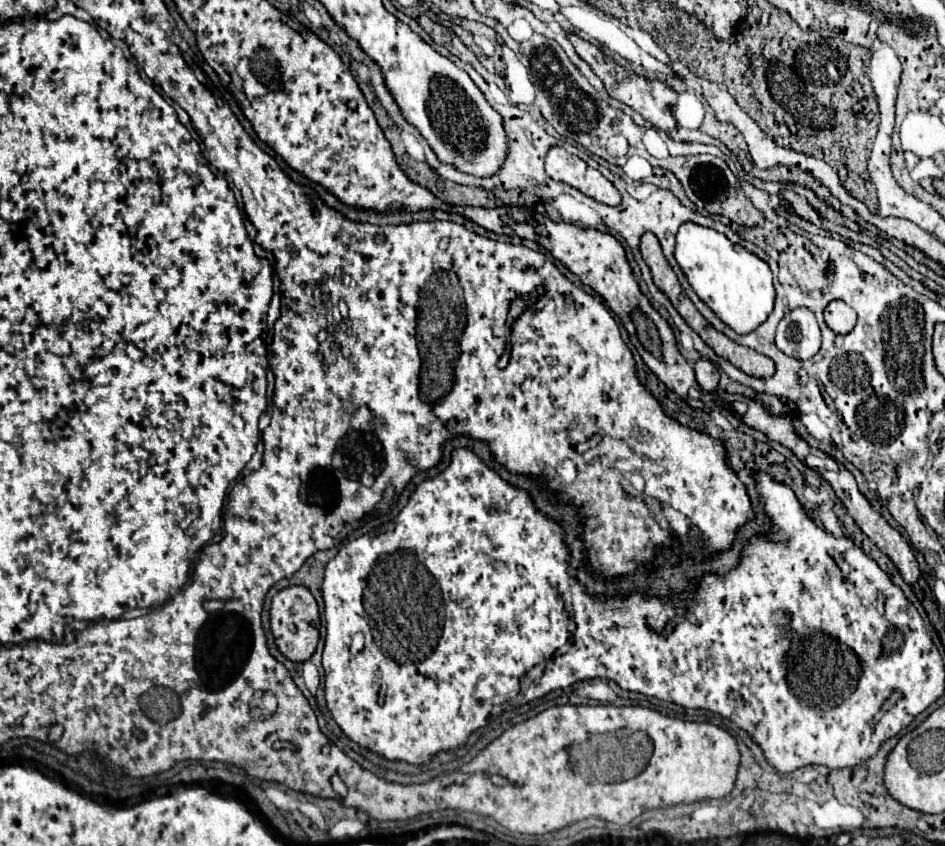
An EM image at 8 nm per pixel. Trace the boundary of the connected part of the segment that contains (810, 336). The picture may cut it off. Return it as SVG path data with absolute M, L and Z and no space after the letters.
M793 309L777 325L777 347L795 359L809 359L821 347L821 331L809 309Z

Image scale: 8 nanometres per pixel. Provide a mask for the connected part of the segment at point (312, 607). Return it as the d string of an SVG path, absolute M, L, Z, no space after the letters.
M287 587L281 589L271 603L271 631L279 651L291 661L307 661L319 641L319 607L315 597L307 587Z

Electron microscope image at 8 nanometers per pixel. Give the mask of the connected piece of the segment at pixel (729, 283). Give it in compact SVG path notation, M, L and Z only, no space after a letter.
M683 223L677 231L677 243L675 243L675 259L679 263L679 267L683 269L689 285L693 287L693 291L699 295L699 299L725 323L729 325L735 333L745 335L751 333L753 329L757 329L761 323L765 323L765 319L769 317L769 313L773 311L773 301L775 301L775 289L773 289L773 279L771 279L771 269L765 261L761 261L759 257L755 257L753 253L745 251L741 245L731 243L725 235L695 225L695 223Z

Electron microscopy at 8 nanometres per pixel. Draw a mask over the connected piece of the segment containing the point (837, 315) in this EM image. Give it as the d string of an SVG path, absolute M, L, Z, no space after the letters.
M831 301L825 307L825 323L833 333L845 335L853 331L853 325L857 323L857 313L853 313L853 309L843 301Z

